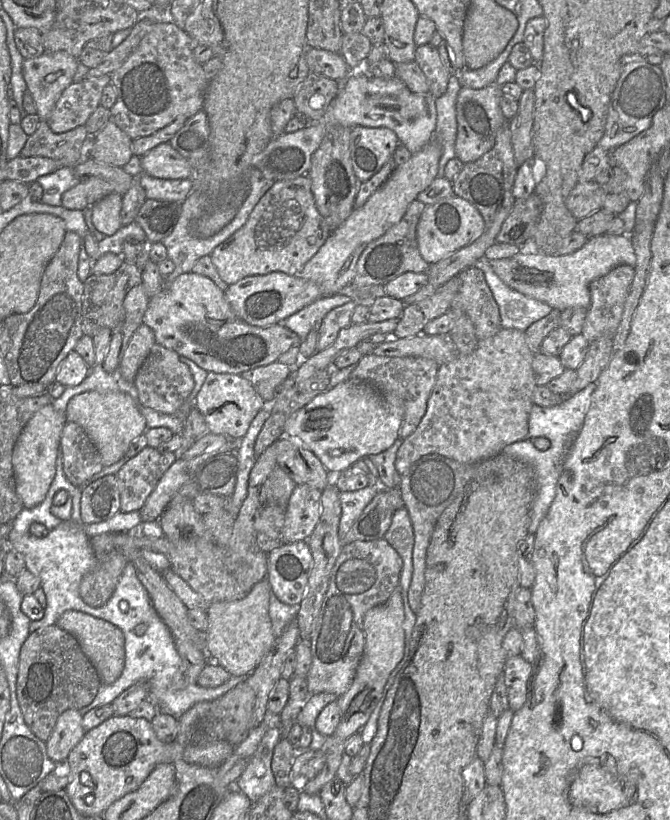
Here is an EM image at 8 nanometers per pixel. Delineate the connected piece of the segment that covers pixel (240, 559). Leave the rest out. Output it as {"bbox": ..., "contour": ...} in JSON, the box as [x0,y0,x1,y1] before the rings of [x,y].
{"bbox":[90,441,277,604],"contour":[[[277,441],[257,458],[249,475],[246,499],[237,517],[233,517],[228,509],[202,514],[206,526],[204,533],[199,537],[188,538],[187,543],[174,543],[166,536],[134,536],[126,532],[92,536],[90,545],[97,556],[120,550],[133,551],[134,548],[162,553],[168,558],[170,569],[209,604],[243,599],[256,583],[266,579],[267,554],[257,545],[254,522],[260,508],[260,493],[276,466]]]}

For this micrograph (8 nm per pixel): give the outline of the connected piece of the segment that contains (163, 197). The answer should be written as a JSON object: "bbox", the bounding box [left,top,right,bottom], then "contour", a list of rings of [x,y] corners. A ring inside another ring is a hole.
{"bbox":[139,173,192,204],"contour":[[[145,173],[139,175],[139,183],[146,199],[183,204],[192,191],[192,180],[165,180],[153,178]]]}

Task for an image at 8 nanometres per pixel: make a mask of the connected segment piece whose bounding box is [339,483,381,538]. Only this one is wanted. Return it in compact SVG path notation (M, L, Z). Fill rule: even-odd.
M372 483L368 487L358 491L340 492L341 518L339 534L342 538L361 515L364 508L375 497L380 488L377 483Z

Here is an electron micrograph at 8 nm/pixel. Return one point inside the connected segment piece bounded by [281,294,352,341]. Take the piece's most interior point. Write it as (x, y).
(303, 321)

